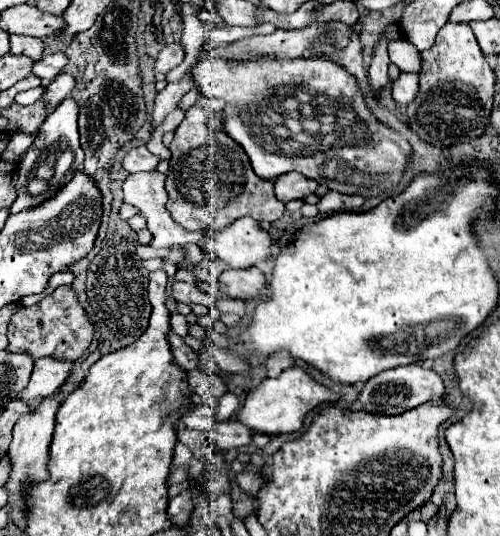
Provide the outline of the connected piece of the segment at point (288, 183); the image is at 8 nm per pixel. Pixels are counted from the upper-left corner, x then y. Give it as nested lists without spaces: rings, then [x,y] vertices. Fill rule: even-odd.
[[[295,171],[273,179],[273,185],[275,185],[277,199],[283,203],[289,203],[293,199],[303,199],[303,197],[315,193],[315,189],[319,187],[317,181],[305,179],[301,173],[295,173]]]

